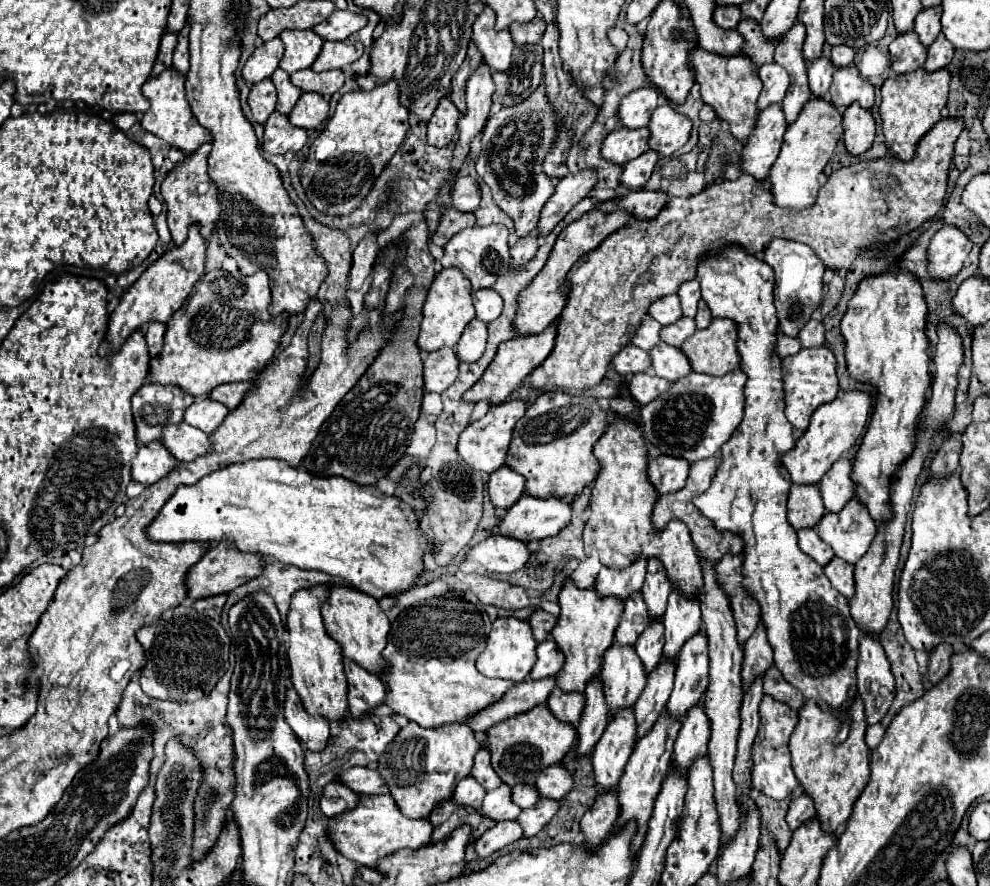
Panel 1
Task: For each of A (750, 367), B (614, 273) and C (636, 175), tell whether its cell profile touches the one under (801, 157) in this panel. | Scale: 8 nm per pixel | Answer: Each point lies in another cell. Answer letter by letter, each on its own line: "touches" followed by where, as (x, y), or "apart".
A: apart
B: touches (790, 207)
C: apart

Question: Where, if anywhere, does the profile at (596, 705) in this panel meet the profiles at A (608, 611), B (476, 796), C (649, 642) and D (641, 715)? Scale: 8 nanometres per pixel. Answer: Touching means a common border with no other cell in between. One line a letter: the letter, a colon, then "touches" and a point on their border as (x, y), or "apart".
A: touches (588, 683)
B: apart
C: apart
D: apart

